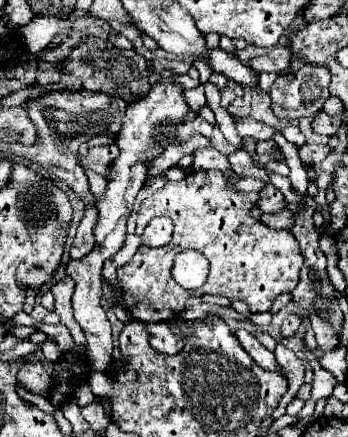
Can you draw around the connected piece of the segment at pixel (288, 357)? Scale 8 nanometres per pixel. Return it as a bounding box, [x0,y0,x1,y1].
[271,343,305,419]

